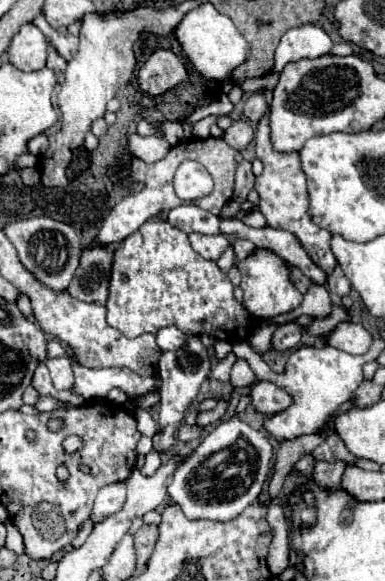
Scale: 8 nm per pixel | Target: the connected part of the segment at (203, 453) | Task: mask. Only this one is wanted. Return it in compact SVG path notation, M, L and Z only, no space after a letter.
M233 416L231 420L217 424L215 430L211 430L211 434L207 434L203 442L175 470L169 496L191 520L207 518L227 522L239 516L259 498L263 484L269 478L271 456L273 446L265 434Z

